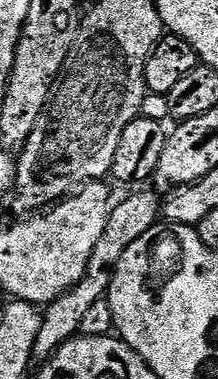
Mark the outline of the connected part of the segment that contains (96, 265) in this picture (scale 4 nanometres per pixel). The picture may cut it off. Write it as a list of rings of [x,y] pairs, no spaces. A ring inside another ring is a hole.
[[[134,193],[127,201],[122,201],[119,205],[117,202],[111,208],[108,227],[104,227],[104,231],[91,253],[91,258],[88,259],[88,265],[82,277],[70,289],[64,291],[55,301],[50,302],[41,310],[42,322],[34,343],[33,356],[35,358],[49,358],[50,354],[54,353],[63,342],[69,341],[81,330],[78,328],[81,327],[82,320],[93,311],[94,304],[101,297],[103,300],[107,296],[112,270],[124,255],[124,251],[140,235],[144,235],[144,231],[152,228],[159,217],[160,197],[154,193]]]

